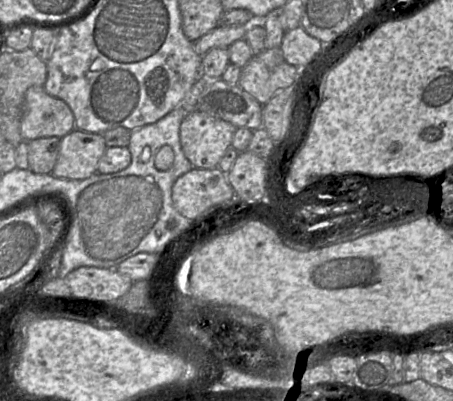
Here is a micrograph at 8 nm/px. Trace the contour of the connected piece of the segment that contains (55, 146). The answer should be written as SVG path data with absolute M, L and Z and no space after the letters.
M42 137L28 141L29 169L38 174L50 174L60 149L58 137Z

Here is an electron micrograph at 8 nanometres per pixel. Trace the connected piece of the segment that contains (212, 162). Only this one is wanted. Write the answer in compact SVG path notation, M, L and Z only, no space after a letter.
M207 113L186 114L180 125L180 143L194 168L212 169L231 146L236 127Z

